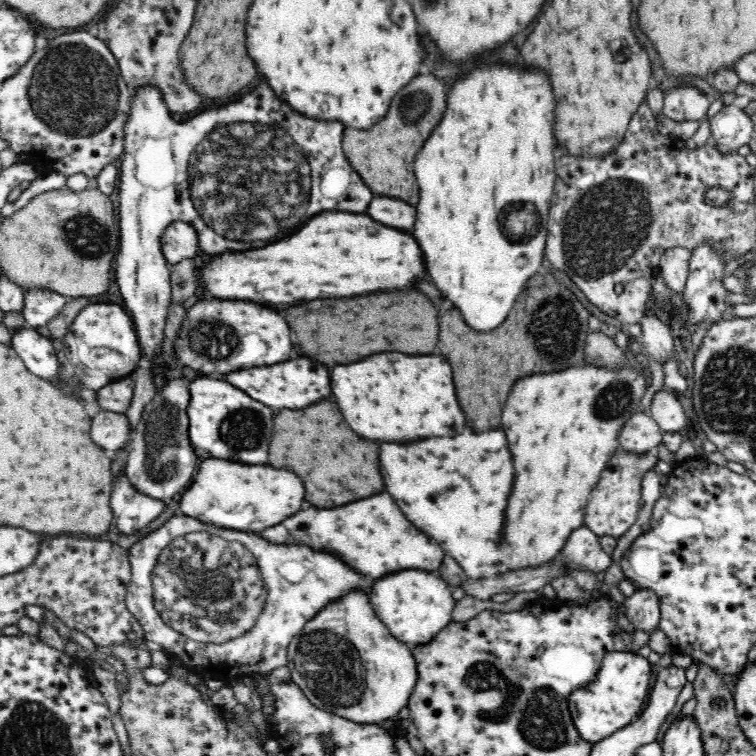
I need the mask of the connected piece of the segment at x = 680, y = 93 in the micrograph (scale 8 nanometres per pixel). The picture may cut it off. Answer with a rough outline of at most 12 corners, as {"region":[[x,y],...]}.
{"region":[[692,86],[672,90],[662,113],[676,122],[700,122],[710,98]]}

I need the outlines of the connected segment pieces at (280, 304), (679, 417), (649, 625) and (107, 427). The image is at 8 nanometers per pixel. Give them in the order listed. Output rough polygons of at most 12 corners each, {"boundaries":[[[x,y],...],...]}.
{"boundaries":[[[324,212],[199,269],[214,298],[274,310],[409,289],[410,234]],[[659,390],[648,413],[664,433],[686,426],[686,414],[673,392]],[[637,590],[625,599],[635,630],[652,634],[659,626],[659,598]],[[100,410],[92,418],[92,440],[106,450],[131,442],[125,414]]]}

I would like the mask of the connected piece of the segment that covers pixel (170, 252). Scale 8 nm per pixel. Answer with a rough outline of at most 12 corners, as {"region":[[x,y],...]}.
{"region":[[174,221],[161,237],[163,256],[176,264],[195,256],[198,234]]}

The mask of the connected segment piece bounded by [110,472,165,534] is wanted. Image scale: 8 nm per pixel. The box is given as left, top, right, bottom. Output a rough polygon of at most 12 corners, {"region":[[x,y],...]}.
{"region":[[124,472],[110,498],[122,534],[140,531],[164,510]]}

